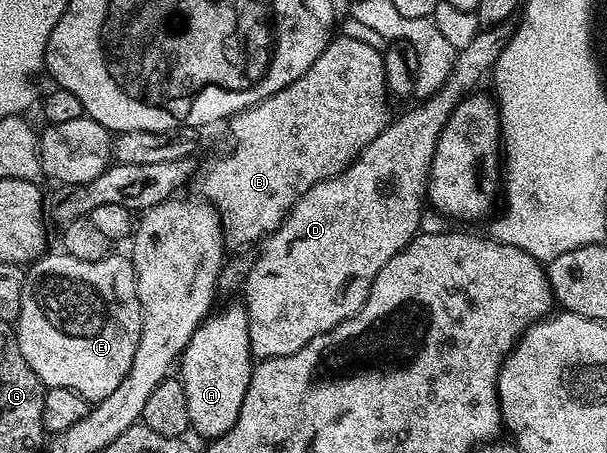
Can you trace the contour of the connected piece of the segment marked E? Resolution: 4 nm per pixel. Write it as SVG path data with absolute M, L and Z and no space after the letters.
M63 252L45 253L27 267L24 275L24 295L20 316L16 319L16 339L26 356L26 364L34 368L48 388L70 388L89 403L101 402L130 372L134 352L140 343L142 316L136 273L131 257L109 256L102 260L74 260Z

